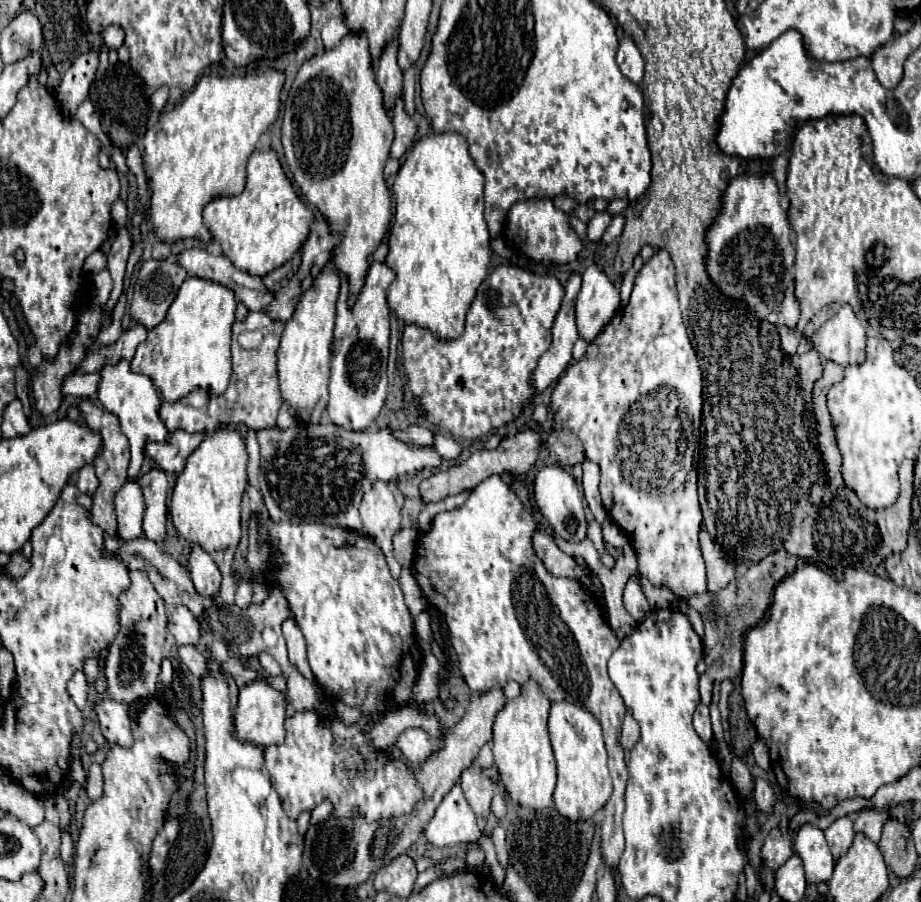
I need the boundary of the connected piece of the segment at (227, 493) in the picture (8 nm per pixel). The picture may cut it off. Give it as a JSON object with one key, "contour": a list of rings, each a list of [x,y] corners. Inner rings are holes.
{"contour":[[[222,426],[212,432],[188,458],[180,472],[170,500],[170,516],[176,532],[188,542],[204,548],[206,552],[228,550],[238,546],[240,528],[240,502],[246,488],[246,442],[234,430]]]}

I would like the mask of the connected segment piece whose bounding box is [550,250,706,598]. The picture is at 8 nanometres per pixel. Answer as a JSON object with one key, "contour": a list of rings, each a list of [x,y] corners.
{"contour":[[[656,250],[654,256],[644,262],[644,266],[636,272],[634,288],[630,294],[630,300],[624,308],[620,308],[612,320],[602,328],[602,332],[590,342],[586,354],[570,364],[566,372],[556,382],[552,396],[550,396],[550,408],[554,414],[554,428],[568,428],[572,430],[584,444],[584,454],[588,460],[596,462],[600,466],[600,496],[602,504],[612,518],[612,522],[624,532],[624,536],[630,540],[630,544],[636,550],[638,556],[638,570],[642,576],[646,576],[654,586],[666,586],[670,588],[678,598],[686,598],[690,594],[706,592],[706,572],[704,572],[704,560],[702,552],[698,548],[698,530],[702,524],[702,510],[698,502],[698,472],[696,472],[696,458],[700,454],[700,418],[702,418],[702,370],[698,364],[696,350],[686,334],[686,326],[682,322],[682,312],[678,306],[678,294],[674,284],[674,264],[666,250]]]}

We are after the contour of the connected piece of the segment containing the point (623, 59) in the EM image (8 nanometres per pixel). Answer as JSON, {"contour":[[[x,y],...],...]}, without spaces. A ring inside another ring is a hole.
{"contour":[[[626,36],[620,42],[618,54],[616,54],[616,62],[620,66],[620,72],[632,80],[634,84],[640,84],[644,78],[644,58],[640,54],[640,50],[636,48],[636,44],[632,42],[630,36]]]}

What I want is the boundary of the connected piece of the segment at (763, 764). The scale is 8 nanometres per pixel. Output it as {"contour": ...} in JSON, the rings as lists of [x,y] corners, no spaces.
{"contour":[[[758,738],[758,740],[754,742],[754,746],[752,746],[752,754],[754,754],[754,760],[756,760],[756,764],[758,764],[760,768],[764,768],[764,770],[770,768],[770,758],[768,758],[768,750],[766,750],[764,740]]]}

